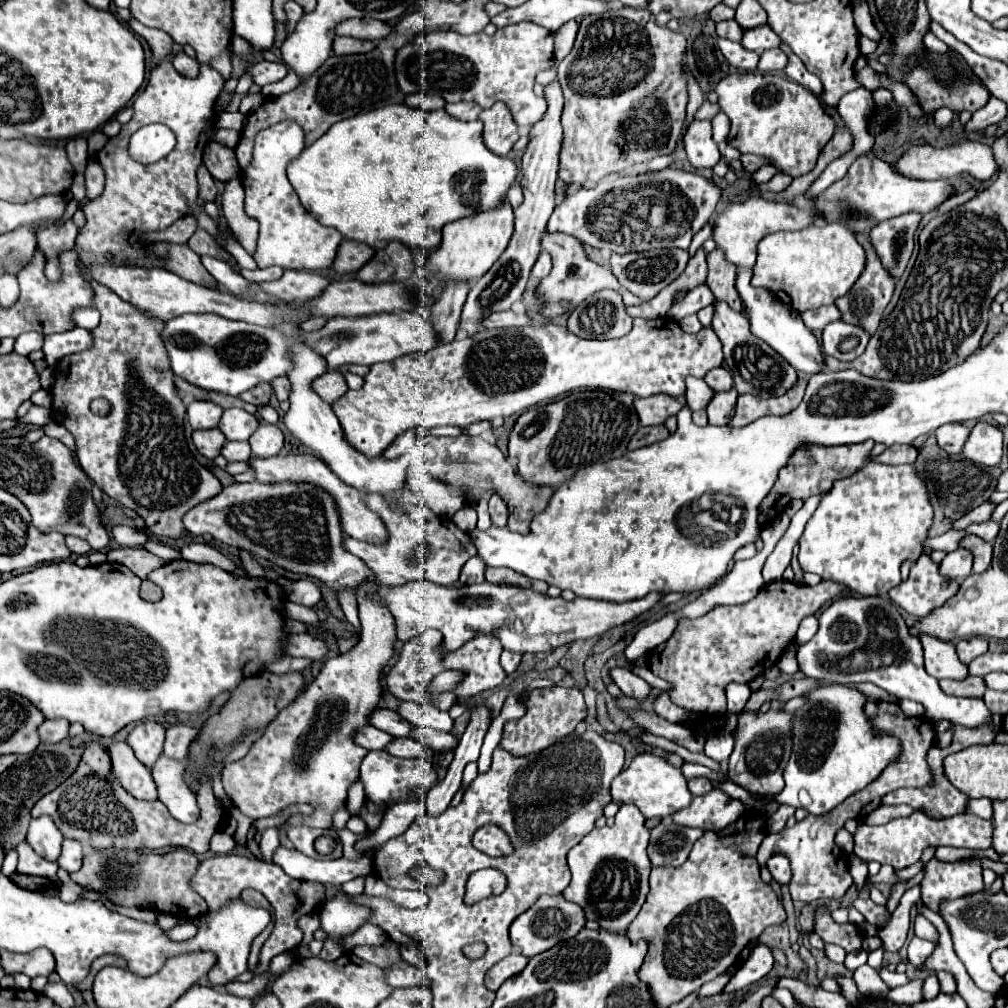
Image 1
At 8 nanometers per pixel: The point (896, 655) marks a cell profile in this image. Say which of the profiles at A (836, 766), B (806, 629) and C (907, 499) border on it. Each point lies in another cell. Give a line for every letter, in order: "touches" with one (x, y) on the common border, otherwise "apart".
A: touches (842, 683)
B: touches (815, 633)
C: touches (869, 595)

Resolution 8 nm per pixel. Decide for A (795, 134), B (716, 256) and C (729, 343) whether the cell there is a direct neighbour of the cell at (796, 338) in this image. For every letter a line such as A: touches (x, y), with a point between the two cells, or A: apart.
A: apart
B: touches (737, 291)
C: touches (767, 343)

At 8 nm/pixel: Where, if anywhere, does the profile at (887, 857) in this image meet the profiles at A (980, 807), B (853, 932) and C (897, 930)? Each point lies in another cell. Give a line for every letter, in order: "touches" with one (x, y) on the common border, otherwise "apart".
A: touches (978, 815)
B: apart
C: apart

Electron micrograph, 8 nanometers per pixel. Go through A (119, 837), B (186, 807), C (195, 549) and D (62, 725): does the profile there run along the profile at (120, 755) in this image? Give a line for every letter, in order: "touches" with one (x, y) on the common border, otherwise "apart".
A: touches (120, 782)
B: touches (154, 783)
C: apart
D: apart

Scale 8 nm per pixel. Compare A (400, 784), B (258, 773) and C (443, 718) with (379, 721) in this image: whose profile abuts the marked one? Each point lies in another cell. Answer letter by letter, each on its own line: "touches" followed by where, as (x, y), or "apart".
A: apart
B: touches (370, 713)
C: touches (404, 718)

